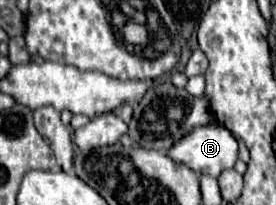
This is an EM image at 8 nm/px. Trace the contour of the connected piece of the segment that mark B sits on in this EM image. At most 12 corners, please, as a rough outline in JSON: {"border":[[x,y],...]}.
{"border":[[220,124],[200,126],[168,156],[196,174],[220,176],[238,160],[238,140]]}

